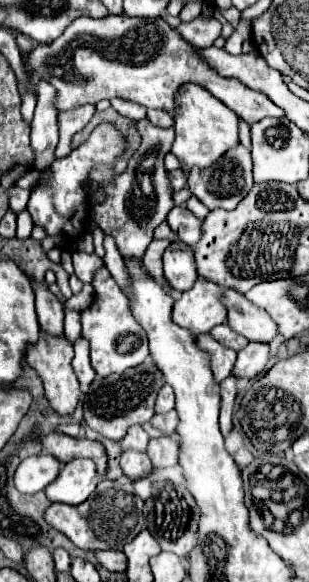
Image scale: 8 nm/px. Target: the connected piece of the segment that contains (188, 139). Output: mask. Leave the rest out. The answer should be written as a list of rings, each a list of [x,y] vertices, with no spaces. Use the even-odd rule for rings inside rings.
[[[183,85],[175,95],[175,141],[171,153],[181,161],[183,171],[211,167],[229,149],[239,145],[239,117],[199,85]]]

